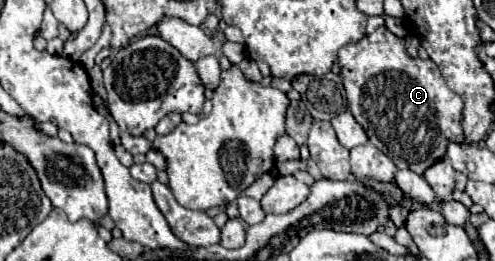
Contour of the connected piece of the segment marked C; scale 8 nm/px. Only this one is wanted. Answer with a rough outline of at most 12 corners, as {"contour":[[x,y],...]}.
{"contour":[[385,26],[339,50],[351,114],[397,168],[463,142],[463,100]]}

